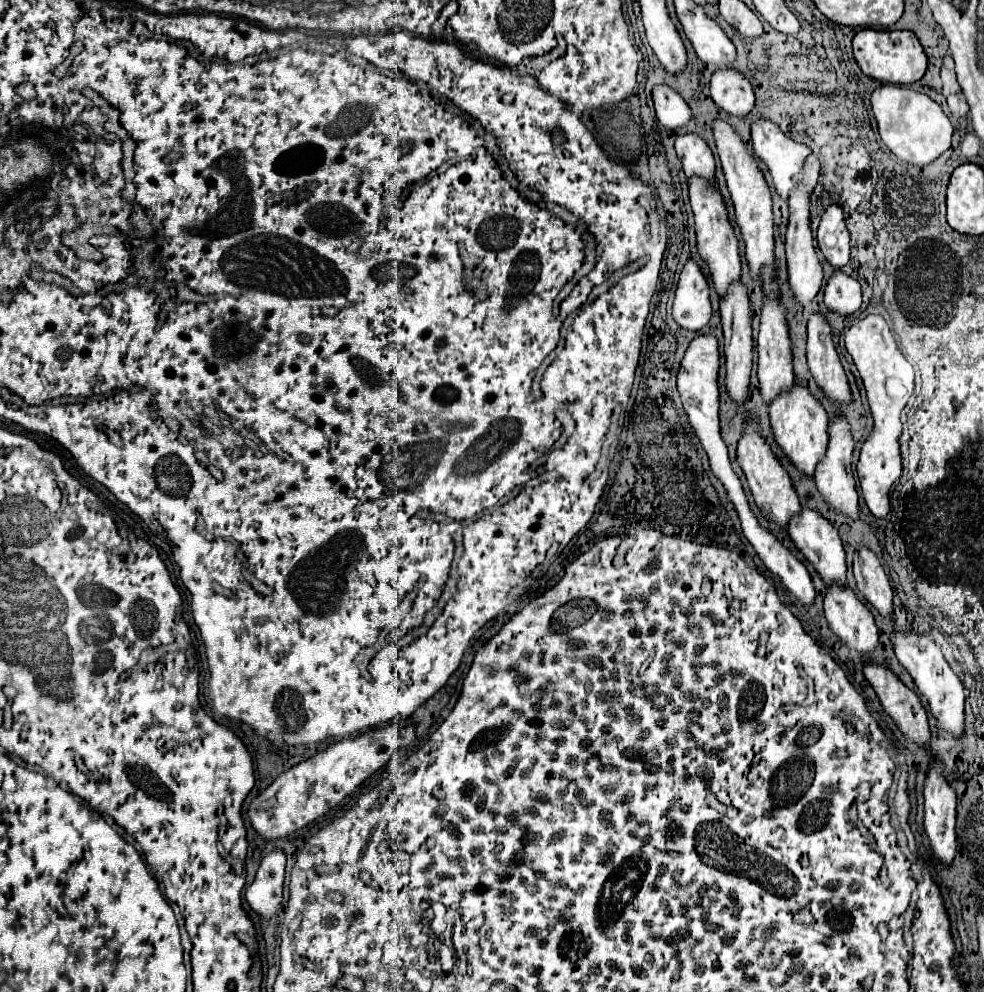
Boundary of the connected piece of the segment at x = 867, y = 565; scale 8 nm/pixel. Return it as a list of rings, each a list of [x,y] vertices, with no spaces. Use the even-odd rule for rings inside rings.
[[[859,548],[853,554],[853,574],[857,580],[859,592],[867,598],[871,606],[877,608],[883,618],[891,620],[893,616],[893,592],[889,586],[889,578],[879,562],[879,558],[869,548]]]

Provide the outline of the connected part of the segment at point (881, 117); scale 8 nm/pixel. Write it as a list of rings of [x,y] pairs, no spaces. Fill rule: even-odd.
[[[883,84],[871,94],[871,106],[879,124],[879,136],[897,158],[923,166],[937,160],[945,150],[951,148],[953,124],[941,110],[941,106],[927,94]]]

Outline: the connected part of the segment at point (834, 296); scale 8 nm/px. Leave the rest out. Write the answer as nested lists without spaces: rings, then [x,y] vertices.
[[[835,270],[825,288],[825,306],[841,316],[849,316],[861,306],[861,286],[849,274]]]

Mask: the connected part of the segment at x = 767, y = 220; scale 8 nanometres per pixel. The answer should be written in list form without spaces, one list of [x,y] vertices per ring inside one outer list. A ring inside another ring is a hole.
[[[713,120],[711,124],[713,128],[713,136],[715,136],[715,144],[717,144],[717,152],[721,158],[721,166],[727,178],[727,186],[731,192],[731,200],[735,206],[735,214],[737,214],[737,224],[741,228],[745,246],[747,246],[747,260],[749,260],[749,268],[753,274],[753,280],[757,284],[761,284],[759,280],[759,268],[769,264],[773,260],[773,212],[771,212],[771,190],[765,182],[765,176],[761,174],[755,158],[749,154],[749,150],[745,148],[741,136],[735,132],[735,128],[725,122],[725,120]]]

